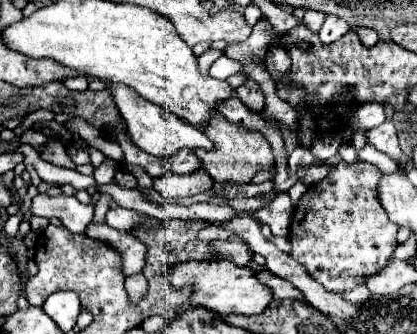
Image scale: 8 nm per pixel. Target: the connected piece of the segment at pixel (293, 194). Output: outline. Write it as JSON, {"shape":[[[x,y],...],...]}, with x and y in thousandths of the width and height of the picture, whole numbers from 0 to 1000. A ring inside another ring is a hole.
{"shape":[[[717,515],[712,524],[712,545],[691,569],[691,578],[703,602],[705,617],[741,563],[741,554],[727,542],[729,518]]]}

